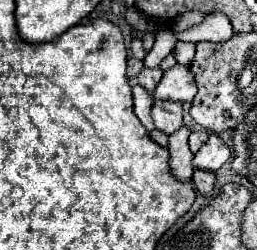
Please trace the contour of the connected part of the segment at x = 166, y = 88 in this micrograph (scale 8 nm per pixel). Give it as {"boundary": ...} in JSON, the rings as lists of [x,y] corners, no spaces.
{"boundary":[[[175,65],[163,73],[163,79],[155,87],[155,99],[171,99],[171,101],[191,101],[197,93],[195,77],[187,65]]]}

